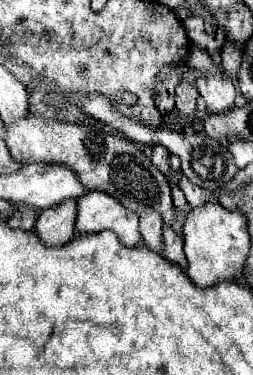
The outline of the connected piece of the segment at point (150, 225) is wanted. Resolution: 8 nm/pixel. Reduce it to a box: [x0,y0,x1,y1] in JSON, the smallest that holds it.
[141,212,163,254]

